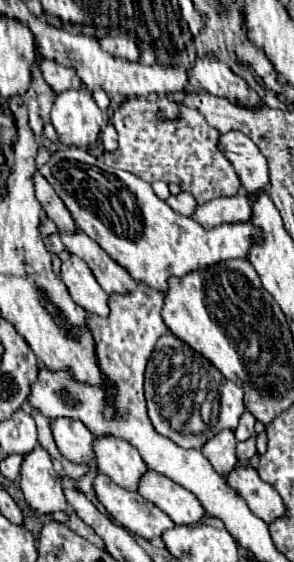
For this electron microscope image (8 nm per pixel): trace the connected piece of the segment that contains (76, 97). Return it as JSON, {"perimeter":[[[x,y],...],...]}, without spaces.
{"perimeter":[[[69,89],[57,95],[51,109],[51,123],[61,145],[89,147],[99,137],[103,113],[89,91]]]}

